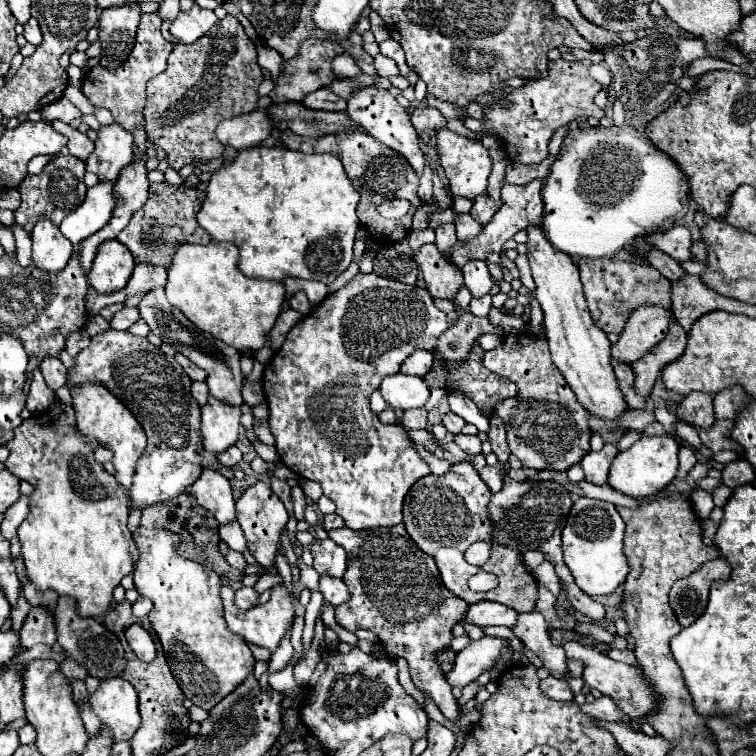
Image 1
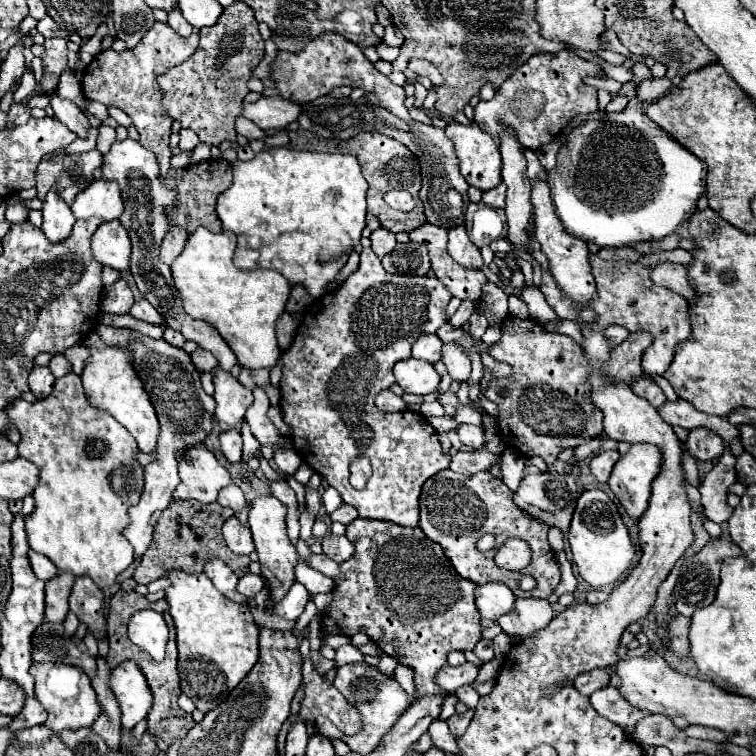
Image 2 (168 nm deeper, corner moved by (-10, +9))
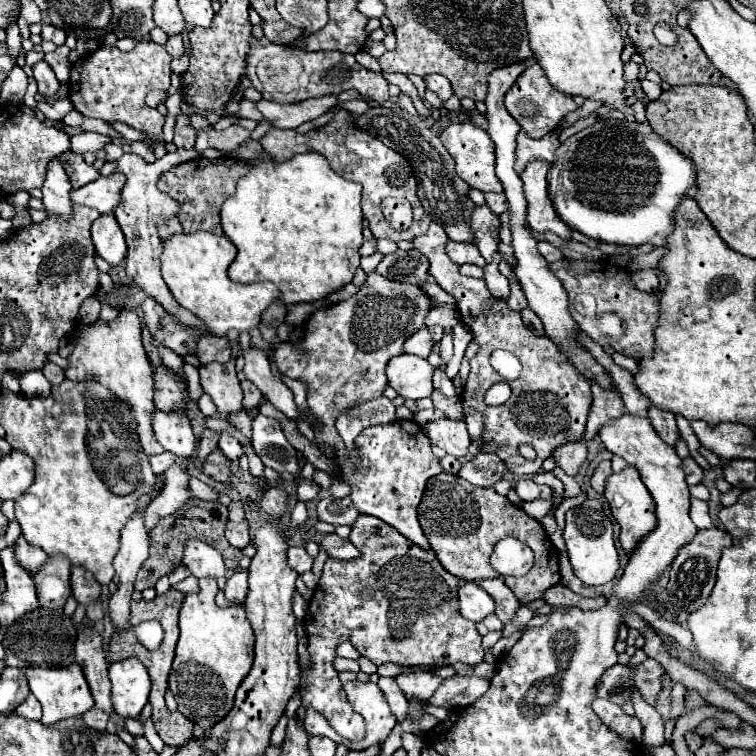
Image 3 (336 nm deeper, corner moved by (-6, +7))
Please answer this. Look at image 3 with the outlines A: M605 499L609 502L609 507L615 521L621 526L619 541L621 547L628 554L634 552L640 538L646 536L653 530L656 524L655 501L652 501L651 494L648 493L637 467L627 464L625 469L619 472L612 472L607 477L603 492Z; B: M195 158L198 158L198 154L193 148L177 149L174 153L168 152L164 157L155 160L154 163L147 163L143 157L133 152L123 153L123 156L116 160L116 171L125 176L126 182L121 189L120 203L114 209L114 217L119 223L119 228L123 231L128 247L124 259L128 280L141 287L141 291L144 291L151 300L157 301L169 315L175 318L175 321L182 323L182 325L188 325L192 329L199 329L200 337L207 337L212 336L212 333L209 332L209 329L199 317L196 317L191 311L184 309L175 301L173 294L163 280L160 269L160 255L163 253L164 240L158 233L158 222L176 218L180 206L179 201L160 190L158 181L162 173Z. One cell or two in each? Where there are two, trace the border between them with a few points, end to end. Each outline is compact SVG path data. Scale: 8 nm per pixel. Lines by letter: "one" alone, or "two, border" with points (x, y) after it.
A: one
B: one

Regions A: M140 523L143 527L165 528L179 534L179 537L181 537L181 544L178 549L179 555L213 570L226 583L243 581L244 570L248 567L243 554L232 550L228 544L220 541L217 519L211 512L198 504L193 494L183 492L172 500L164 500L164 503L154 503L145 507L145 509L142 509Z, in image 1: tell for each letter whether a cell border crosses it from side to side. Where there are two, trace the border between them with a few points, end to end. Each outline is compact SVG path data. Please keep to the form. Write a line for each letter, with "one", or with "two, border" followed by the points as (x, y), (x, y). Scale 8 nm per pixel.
A: two, border (220, 541), (218, 543), (220, 554), (229, 564), (243, 572)

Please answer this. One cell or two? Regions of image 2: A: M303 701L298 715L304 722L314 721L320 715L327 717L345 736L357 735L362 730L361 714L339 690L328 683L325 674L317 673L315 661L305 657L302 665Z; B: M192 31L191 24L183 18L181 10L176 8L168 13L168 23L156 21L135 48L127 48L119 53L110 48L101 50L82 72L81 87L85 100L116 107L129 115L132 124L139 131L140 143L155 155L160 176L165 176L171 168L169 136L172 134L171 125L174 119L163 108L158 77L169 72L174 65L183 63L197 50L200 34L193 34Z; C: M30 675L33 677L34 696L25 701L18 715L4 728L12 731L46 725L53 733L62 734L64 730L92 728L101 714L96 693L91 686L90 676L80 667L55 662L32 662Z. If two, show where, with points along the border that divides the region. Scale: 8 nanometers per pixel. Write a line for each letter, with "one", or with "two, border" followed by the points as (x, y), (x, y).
A: one
B: two, border (168, 23), (180, 36), (188, 36), (192, 33)
C: two, border (34, 695), (46, 711), (47, 717), (44, 723)

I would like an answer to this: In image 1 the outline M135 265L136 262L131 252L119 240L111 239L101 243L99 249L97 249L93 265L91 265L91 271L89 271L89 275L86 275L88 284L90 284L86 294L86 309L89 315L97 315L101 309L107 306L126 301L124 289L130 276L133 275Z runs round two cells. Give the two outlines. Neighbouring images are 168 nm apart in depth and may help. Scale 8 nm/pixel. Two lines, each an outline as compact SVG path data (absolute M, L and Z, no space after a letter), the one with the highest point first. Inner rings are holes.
M105 240L97 249L86 278L98 294L113 294L125 289L135 265L131 252L119 240Z
M90 287L86 294L86 309L89 315L97 315L101 309L125 301L126 295L124 290L119 290L119 292L113 294L98 294L93 287Z

